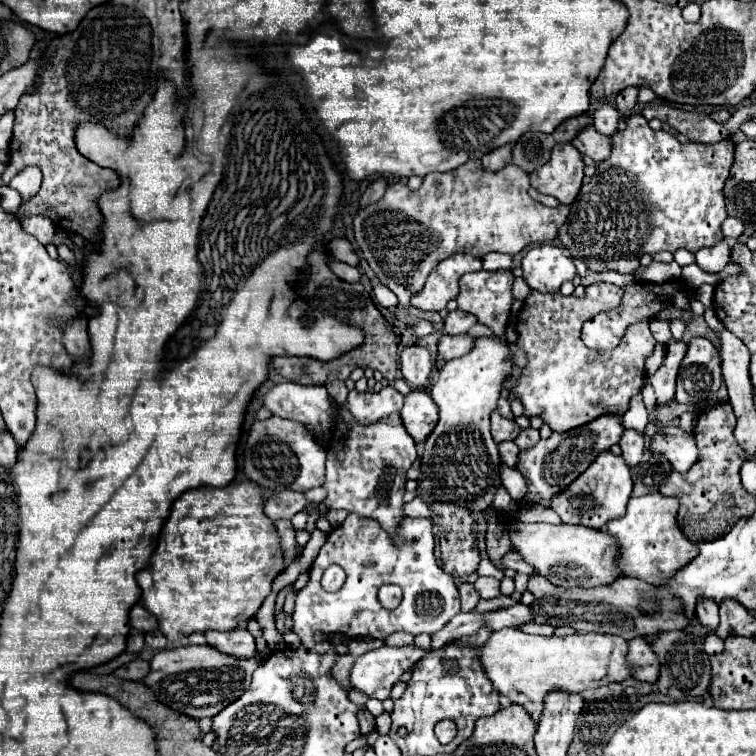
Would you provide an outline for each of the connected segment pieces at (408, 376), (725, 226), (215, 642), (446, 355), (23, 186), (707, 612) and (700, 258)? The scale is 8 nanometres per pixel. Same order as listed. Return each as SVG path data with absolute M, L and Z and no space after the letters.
M408 346L400 354L400 370L404 380L414 388L426 388L432 372L430 352L422 346Z
M728 216L728 218L722 222L722 232L724 232L724 236L726 236L728 240L738 240L738 238L742 236L742 232L744 232L744 226L742 226L742 222L740 222L738 218Z
M236 628L230 632L208 630L206 640L210 646L214 646L220 652L226 652L230 656L254 656L254 652L256 652L254 636L242 628Z
M444 334L444 336L440 338L440 342L438 342L438 360L436 360L436 368L442 368L448 360L458 358L458 356L470 352L472 342L474 342L474 338L470 338L468 334L462 334L462 336Z
M26 166L10 180L10 188L18 190L24 200L30 200L32 196L36 196L36 192L40 190L40 184L42 184L42 172L38 166Z
M702 598L698 600L698 606L702 606L702 612L698 618L698 622L710 630L716 630L718 626L718 602L716 600L710 600L710 598Z
M722 240L720 244L712 246L712 248L702 248L696 252L696 264L704 270L704 272L720 272L726 264L730 262L730 246L726 240Z

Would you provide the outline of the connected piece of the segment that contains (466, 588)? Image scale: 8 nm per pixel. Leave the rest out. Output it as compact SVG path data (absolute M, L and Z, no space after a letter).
M458 584L460 590L460 602L462 602L462 612L472 612L480 600L478 592L474 590L472 584Z

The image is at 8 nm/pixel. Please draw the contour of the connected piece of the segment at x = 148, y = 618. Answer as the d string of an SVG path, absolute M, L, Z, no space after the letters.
M136 604L132 610L130 610L130 622L132 622L132 628L136 630L156 630L158 628L158 622L156 618L142 606L142 604Z

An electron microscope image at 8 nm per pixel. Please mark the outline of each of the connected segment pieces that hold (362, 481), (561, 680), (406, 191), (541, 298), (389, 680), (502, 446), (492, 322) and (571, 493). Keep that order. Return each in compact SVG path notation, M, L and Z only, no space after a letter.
M342 406L336 418L336 430L332 436L332 446L328 448L326 480L328 490L326 506L334 510L348 510L360 516L370 516L382 524L390 536L398 532L398 524L404 518L402 496L406 484L406 472L416 460L414 438L406 432L400 414L394 412L372 426L362 426Z
M502 628L490 636L482 646L482 666L492 680L494 688L508 696L514 704L524 706L538 722L542 716L544 700L550 692L562 690L580 694L586 688L598 688L602 684L622 682L630 676L626 666L628 642L610 634L572 634L572 636L532 636L518 628Z
M468 160L460 168L444 174L428 174L422 188L414 192L404 182L396 182L378 202L360 208L354 216L356 242L380 282L398 296L400 304L408 304L412 294L416 294L424 286L432 268L448 256L462 254L464 250L476 258L482 258L488 252L504 252L508 256L514 256L530 244L550 244L558 236L560 226L566 222L570 208L564 204L548 208L530 198L528 188L530 180L522 168L510 164L500 172L486 172L480 160Z
M592 284L584 298L530 292L516 324L520 334L516 346L528 354L528 366L512 390L524 404L524 416L540 416L554 432L568 432L602 414L622 416L628 410L630 398L644 386L644 362L656 344L648 324L630 326L620 344L606 352L586 348L580 340L586 318L616 308L620 302L622 288L614 284Z
M416 644L402 648L382 646L378 650L358 656L350 672L350 682L356 690L366 692L370 698L386 700L402 672L410 670L422 658L424 650Z
M500 442L498 444L498 452L500 452L500 458L502 458L504 464L508 464L508 466L514 466L516 464L518 446L514 442Z
M496 270L496 272L472 272L462 276L460 280L460 294L458 294L458 308L474 314L476 320L484 326L488 326L496 336L504 336L508 318L510 318L510 306L514 302L512 298L512 282L514 282L514 274L510 270Z
M602 452L588 466L588 470L582 476L578 476L578 480L574 480L574 484L570 484L566 492L562 492L562 496L554 498L552 510L566 524L602 528L608 520L618 518L626 512L630 494L632 494L632 476L628 464L622 460L622 456L616 456L612 452Z

